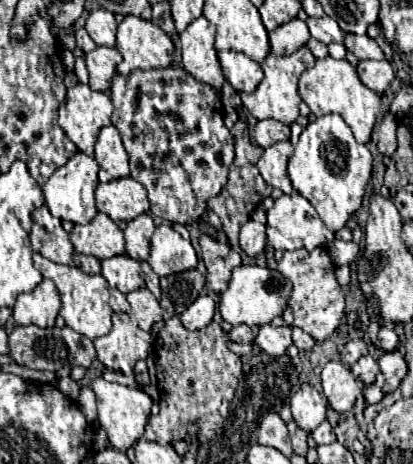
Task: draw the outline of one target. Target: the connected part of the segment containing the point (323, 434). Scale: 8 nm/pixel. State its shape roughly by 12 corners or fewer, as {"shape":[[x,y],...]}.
{"shape":[[322,421],[310,435],[318,445],[336,439],[328,421]]}

